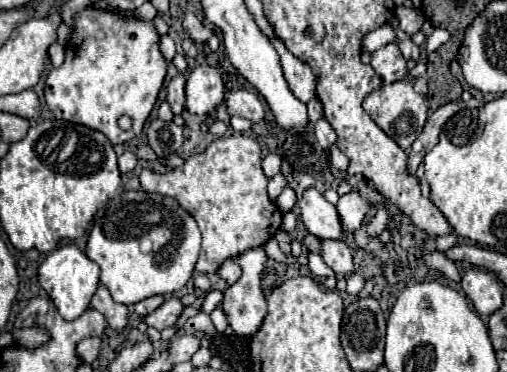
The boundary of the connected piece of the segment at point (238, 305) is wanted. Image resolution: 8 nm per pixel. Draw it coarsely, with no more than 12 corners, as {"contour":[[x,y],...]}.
{"contour":[[263,247],[235,261],[243,275],[221,307],[237,335],[253,337],[267,315],[259,273]]}

